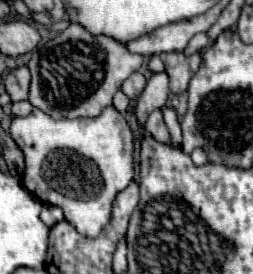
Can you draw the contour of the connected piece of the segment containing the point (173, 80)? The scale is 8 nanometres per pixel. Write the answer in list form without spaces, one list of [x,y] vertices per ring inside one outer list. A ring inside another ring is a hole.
[[[162,53],[160,57],[166,63],[166,73],[170,75],[170,91],[172,93],[186,91],[192,75],[200,67],[200,55],[184,57],[182,53]]]

